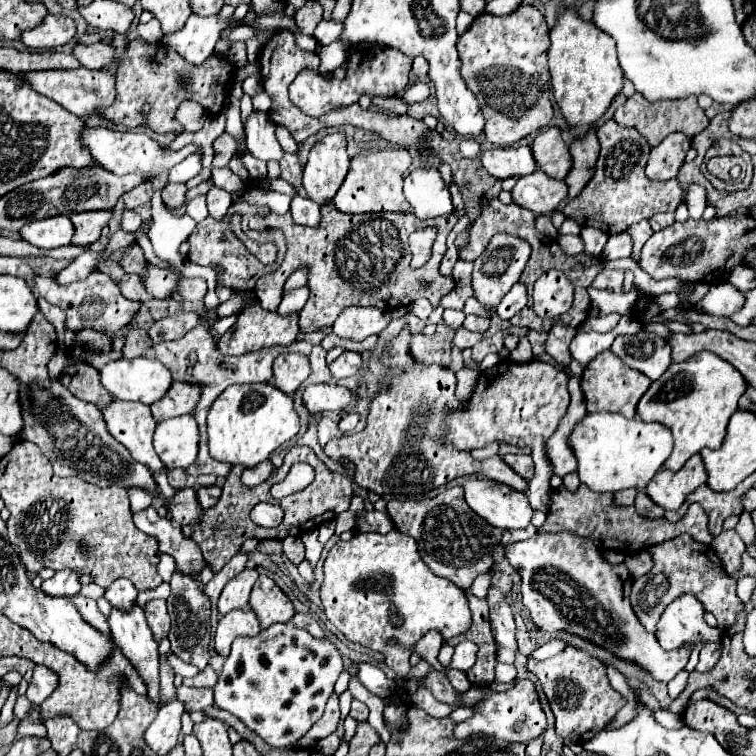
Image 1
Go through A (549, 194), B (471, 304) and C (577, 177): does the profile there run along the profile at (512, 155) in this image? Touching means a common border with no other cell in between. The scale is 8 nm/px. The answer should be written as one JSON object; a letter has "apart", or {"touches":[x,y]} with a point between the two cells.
{"A":{"touches":[528,173]},"B":"apart","C":"apart"}

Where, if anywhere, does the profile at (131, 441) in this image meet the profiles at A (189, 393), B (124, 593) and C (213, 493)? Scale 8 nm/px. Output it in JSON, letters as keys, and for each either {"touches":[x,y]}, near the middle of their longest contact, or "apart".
{"A":{"touches":[152,415]},"B":"apart","C":"apart"}

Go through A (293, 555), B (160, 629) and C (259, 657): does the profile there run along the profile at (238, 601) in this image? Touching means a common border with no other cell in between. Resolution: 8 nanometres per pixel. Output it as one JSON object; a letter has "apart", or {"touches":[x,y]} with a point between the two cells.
{"A":"apart","B":"apart","C":"apart"}

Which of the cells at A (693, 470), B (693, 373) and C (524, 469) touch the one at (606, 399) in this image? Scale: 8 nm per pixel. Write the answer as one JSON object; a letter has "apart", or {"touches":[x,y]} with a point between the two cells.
{"A":"apart","B":{"touches":[639,398]},"C":"apart"}

